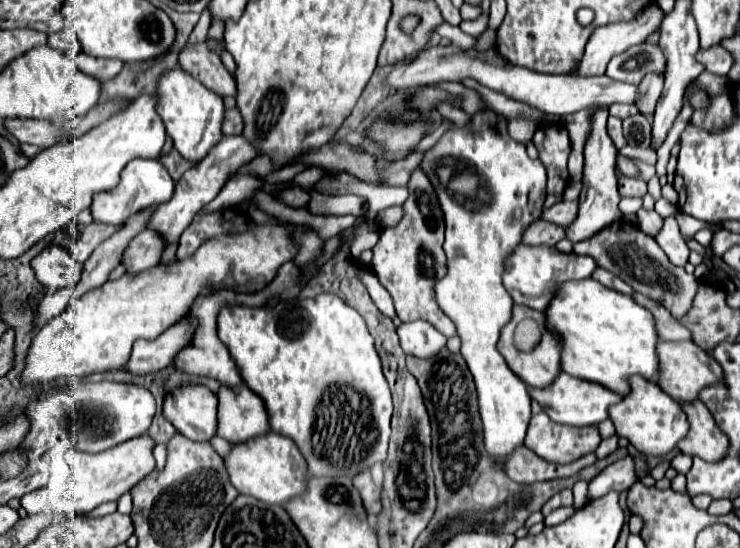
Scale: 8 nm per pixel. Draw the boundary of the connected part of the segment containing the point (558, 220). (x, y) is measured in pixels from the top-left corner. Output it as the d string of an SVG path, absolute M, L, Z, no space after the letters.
M557 202L543 212L541 220L553 222L557 226L569 226L569 222L573 222L575 216L577 216L577 202Z

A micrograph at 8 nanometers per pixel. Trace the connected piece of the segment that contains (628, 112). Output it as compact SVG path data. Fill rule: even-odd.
M613 104L613 106L609 106L609 112L613 114L613 116L617 116L617 118L627 118L627 116L633 116L633 114L637 114L639 110L637 110L637 106L635 104Z

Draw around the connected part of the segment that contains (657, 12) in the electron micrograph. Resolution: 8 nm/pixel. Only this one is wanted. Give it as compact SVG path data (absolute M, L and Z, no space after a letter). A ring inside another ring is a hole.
M651 4L647 6L641 14L637 14L631 22L619 22L619 24L609 24L609 26L603 26L603 28L597 28L587 46L585 46L585 52L583 52L583 58L581 62L577 64L577 68L571 70L573 76L599 76L599 74L605 74L605 66L609 62L609 58L613 58L613 54L621 54L625 52L629 46L635 46L635 44L641 44L647 40L647 36L651 32L655 32L659 26L661 26L661 20L663 20L663 10L657 6L657 4Z

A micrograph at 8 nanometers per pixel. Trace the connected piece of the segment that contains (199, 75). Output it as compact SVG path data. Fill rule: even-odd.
M203 42L185 46L179 52L179 66L211 92L223 98L237 96L235 78L227 72L227 68L223 66L221 58L217 58L217 54L209 54L209 50L205 50Z

